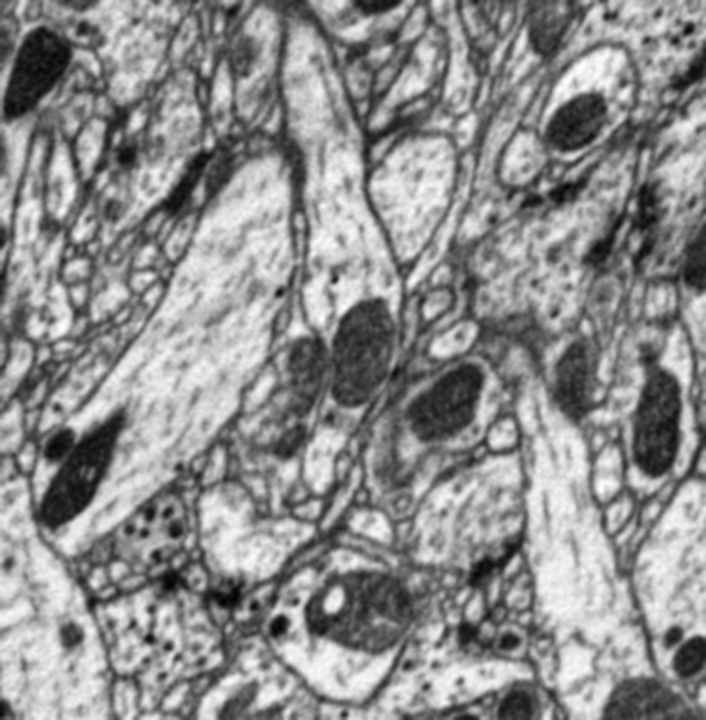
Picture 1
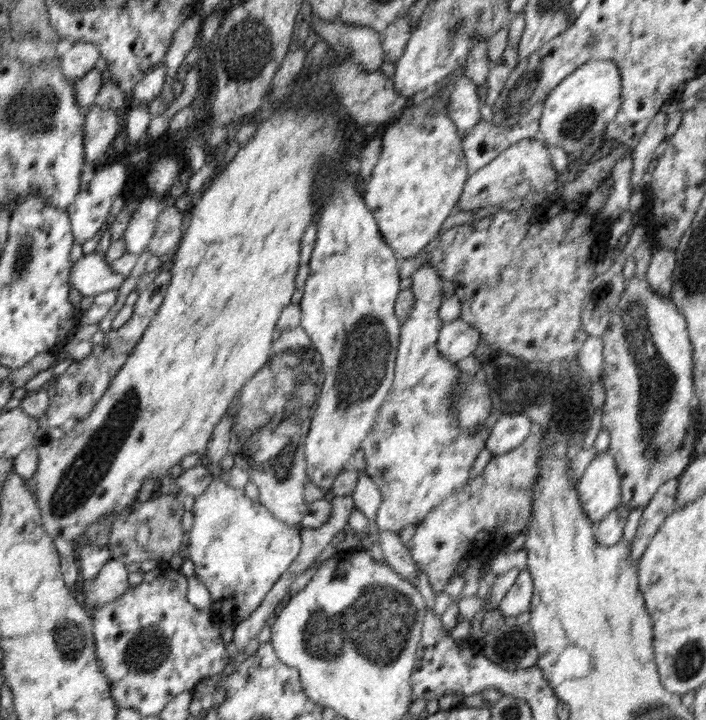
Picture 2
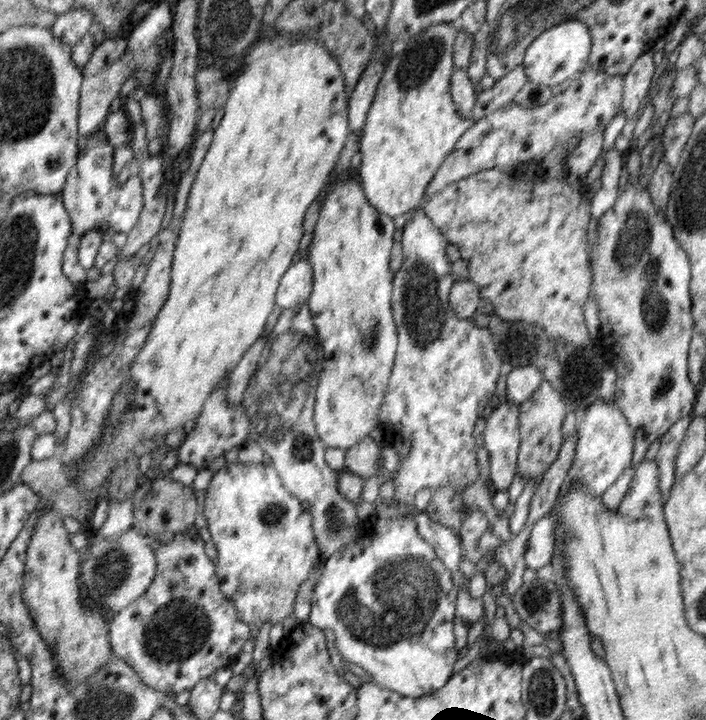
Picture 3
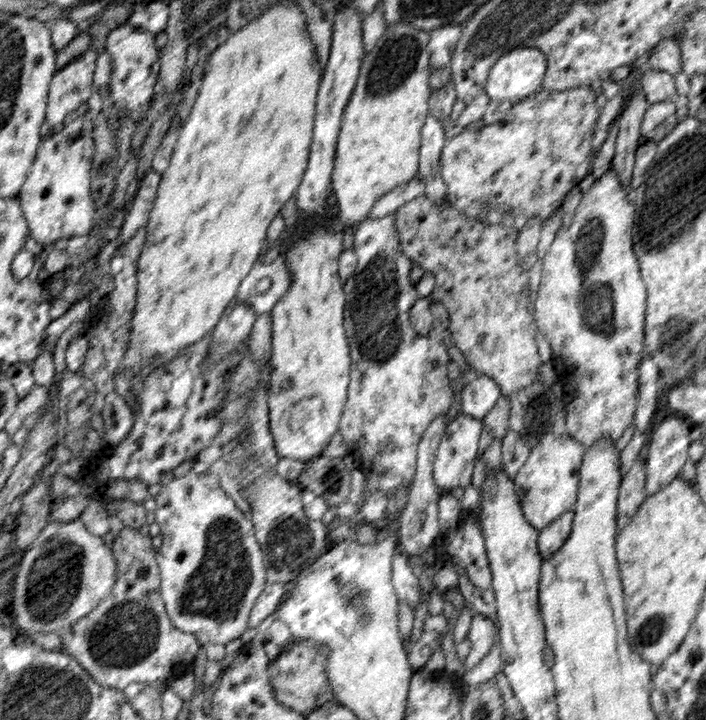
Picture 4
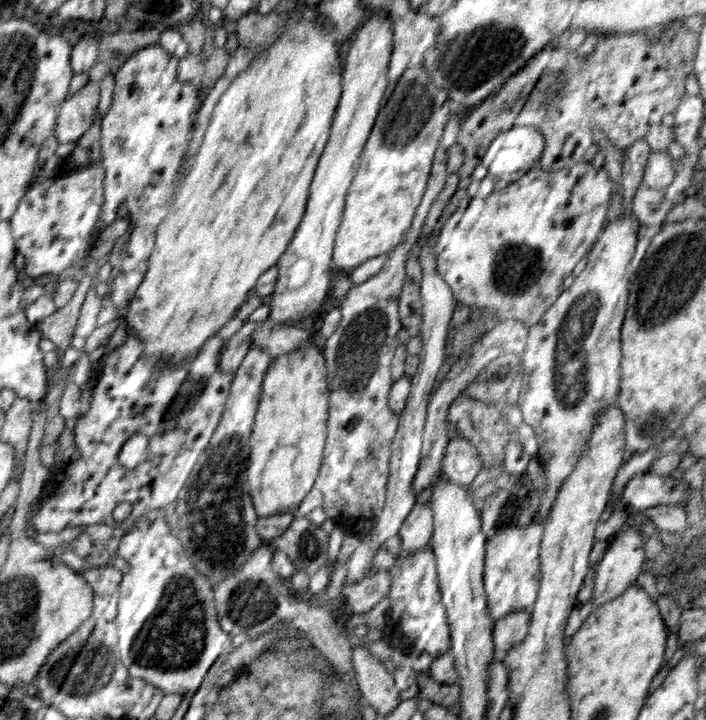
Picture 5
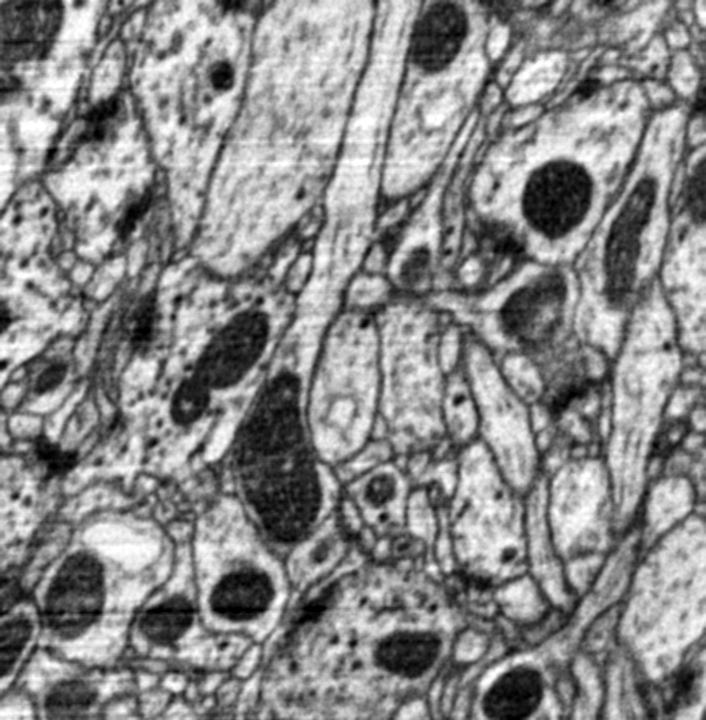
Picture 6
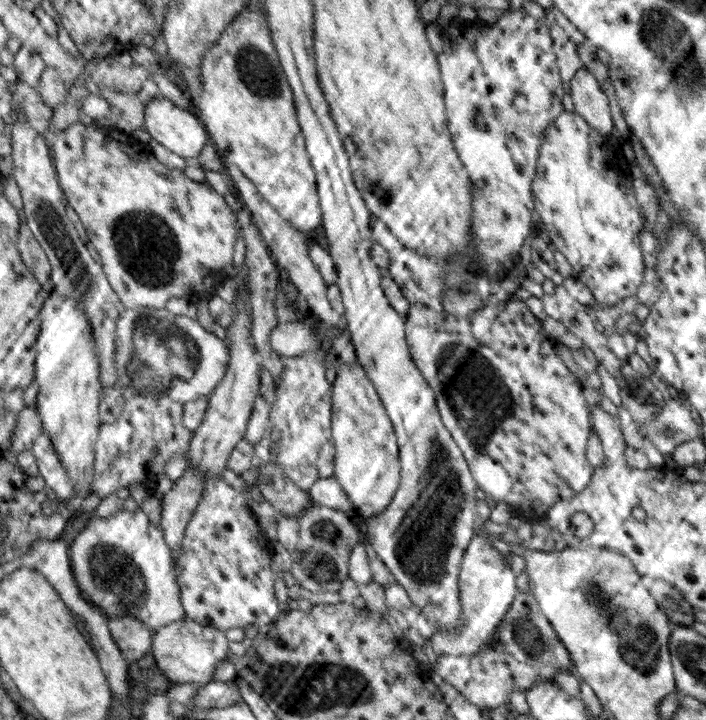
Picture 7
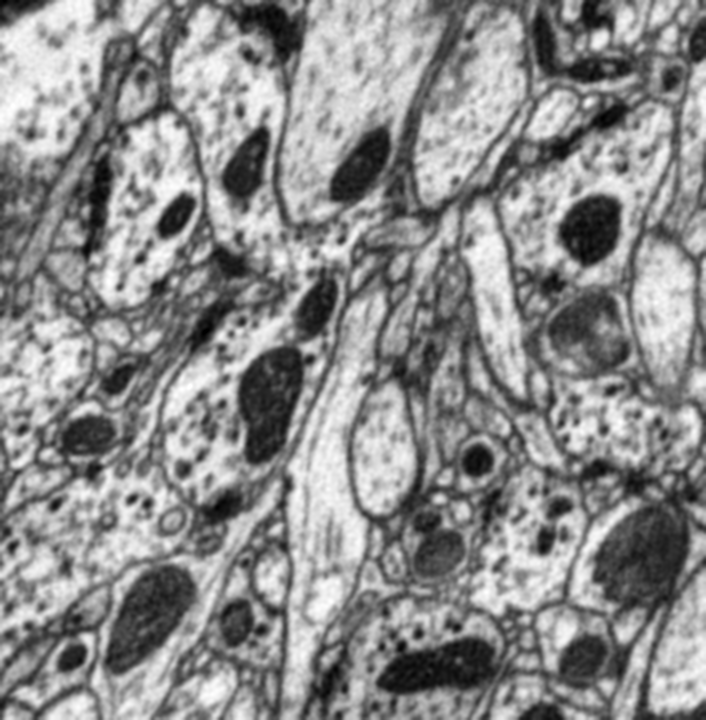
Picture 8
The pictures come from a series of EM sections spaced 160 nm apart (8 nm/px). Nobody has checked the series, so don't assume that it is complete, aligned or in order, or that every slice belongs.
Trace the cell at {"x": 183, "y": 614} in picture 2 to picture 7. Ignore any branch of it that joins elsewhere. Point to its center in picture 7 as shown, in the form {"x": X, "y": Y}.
{"x": 522, "y": 651}

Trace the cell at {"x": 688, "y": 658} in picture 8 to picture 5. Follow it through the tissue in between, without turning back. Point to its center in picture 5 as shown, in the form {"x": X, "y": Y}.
{"x": 618, "y": 651}

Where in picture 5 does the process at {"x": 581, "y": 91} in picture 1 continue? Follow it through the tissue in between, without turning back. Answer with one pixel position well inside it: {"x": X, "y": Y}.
{"x": 519, "y": 149}

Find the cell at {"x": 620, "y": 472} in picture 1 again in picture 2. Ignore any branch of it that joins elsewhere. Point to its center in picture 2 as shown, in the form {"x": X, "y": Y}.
{"x": 599, "y": 492}

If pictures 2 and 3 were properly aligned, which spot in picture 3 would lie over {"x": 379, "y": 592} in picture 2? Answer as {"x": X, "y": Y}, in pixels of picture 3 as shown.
{"x": 402, "y": 552}

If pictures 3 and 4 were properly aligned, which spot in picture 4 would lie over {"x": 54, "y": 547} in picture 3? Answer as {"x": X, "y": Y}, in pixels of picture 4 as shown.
{"x": 4, "y": 545}

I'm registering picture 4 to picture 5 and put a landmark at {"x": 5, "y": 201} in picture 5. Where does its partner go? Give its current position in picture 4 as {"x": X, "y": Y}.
{"x": 6, "y": 176}

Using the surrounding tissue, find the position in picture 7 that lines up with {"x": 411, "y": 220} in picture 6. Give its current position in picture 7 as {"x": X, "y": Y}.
{"x": 290, "y": 258}

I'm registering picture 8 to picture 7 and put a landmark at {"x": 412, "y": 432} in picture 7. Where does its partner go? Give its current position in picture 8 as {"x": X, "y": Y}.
{"x": 335, "y": 423}

